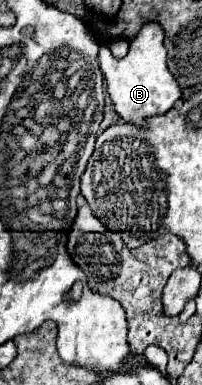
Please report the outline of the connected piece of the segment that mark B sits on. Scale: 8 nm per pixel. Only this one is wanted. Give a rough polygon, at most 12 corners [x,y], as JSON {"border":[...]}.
{"border":[[144,24],[116,58],[100,48],[124,122],[166,114],[182,96],[164,28]]}

